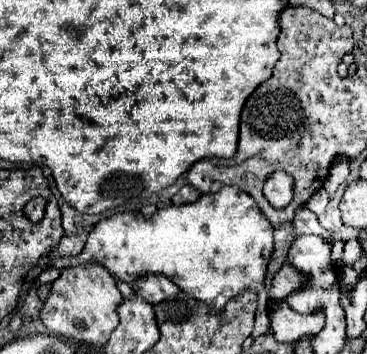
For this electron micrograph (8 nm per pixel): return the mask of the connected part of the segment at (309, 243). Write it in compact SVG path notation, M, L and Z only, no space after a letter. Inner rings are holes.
M320 236L296 238L288 262L312 278L312 288L328 288L338 280L330 268L330 246Z

